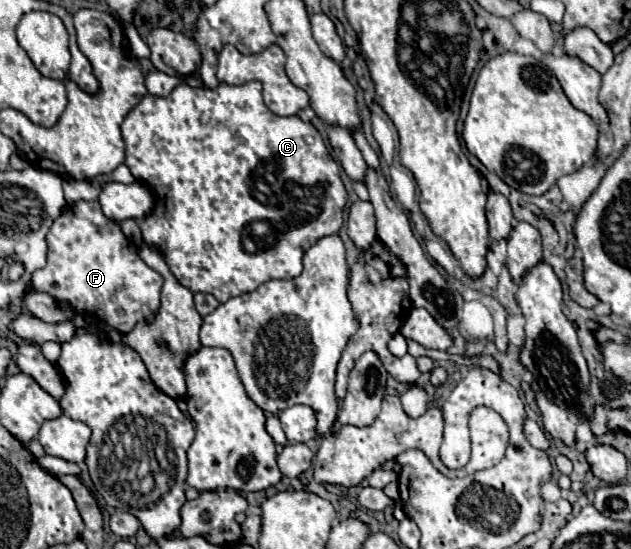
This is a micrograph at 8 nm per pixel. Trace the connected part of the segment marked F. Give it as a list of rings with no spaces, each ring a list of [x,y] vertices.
[[[78,201],[64,209],[64,213],[54,221],[52,229],[46,235],[48,243],[48,261],[42,269],[32,273],[30,287],[34,291],[42,291],[52,295],[56,301],[68,303],[74,311],[84,311],[88,315],[98,315],[110,329],[126,333],[136,327],[136,323],[146,321],[152,323],[160,309],[160,289],[162,275],[150,269],[140,257],[136,245],[124,237],[120,225],[102,215],[98,201]]]

